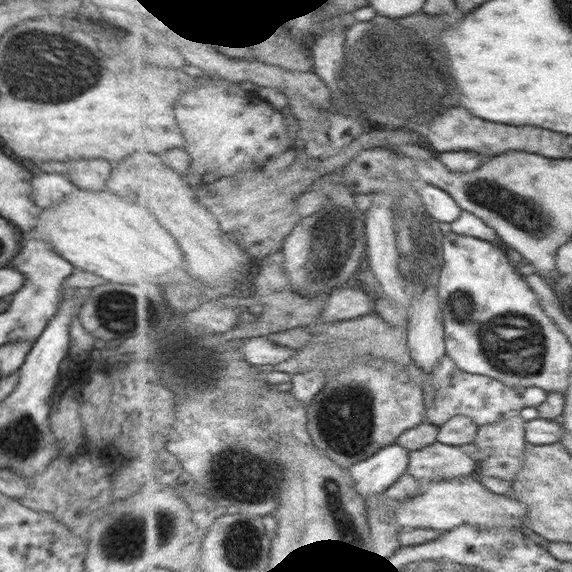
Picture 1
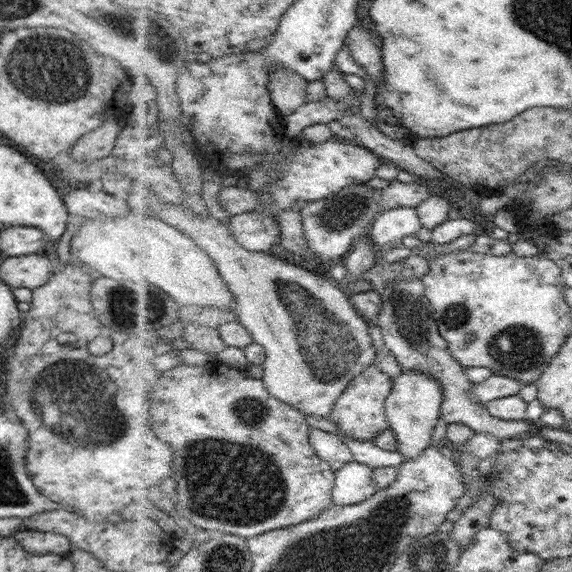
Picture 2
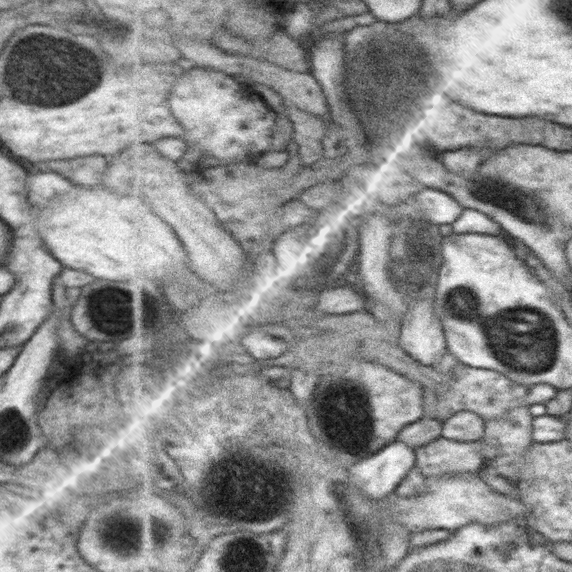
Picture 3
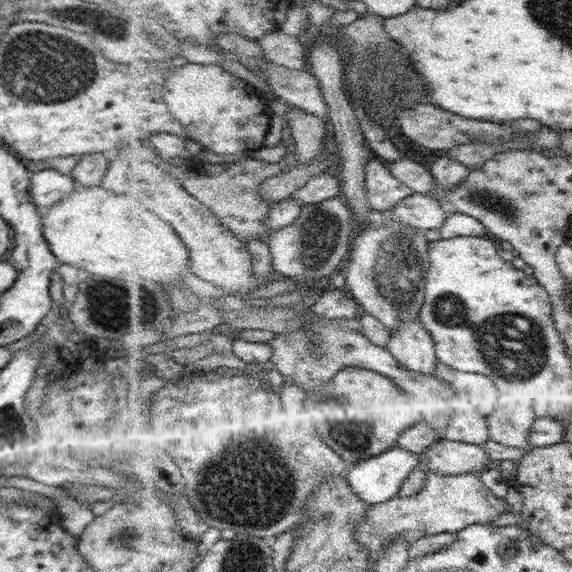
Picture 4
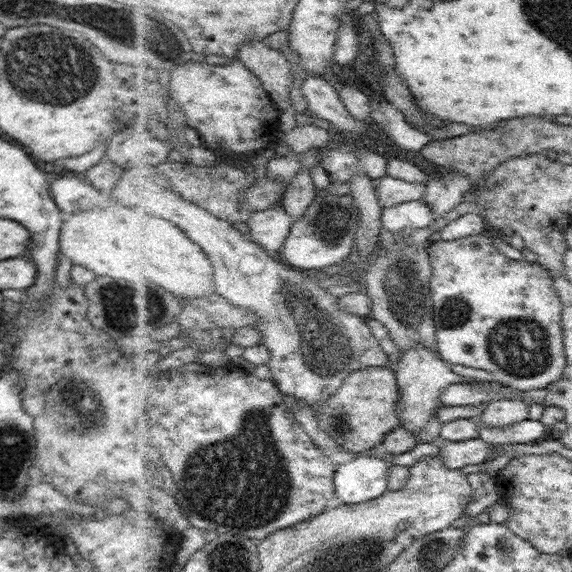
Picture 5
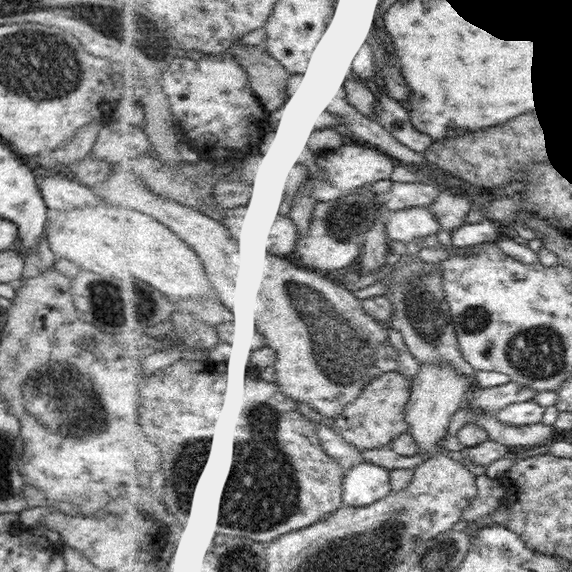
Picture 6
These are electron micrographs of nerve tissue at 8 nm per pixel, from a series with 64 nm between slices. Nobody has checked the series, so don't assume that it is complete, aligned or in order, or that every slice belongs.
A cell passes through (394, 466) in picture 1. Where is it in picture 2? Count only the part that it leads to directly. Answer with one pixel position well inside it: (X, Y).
(356, 483)

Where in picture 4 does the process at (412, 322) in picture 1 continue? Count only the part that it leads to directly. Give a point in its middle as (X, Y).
(416, 349)

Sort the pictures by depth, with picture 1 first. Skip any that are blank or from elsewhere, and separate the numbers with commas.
1, 3, 4, 5, 6, 2

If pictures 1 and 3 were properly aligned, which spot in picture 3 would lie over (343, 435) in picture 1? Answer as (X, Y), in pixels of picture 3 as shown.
(344, 432)

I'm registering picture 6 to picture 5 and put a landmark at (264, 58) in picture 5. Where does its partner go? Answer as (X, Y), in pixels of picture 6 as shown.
(249, 53)

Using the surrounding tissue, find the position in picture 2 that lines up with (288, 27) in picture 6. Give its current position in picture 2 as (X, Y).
(305, 32)

